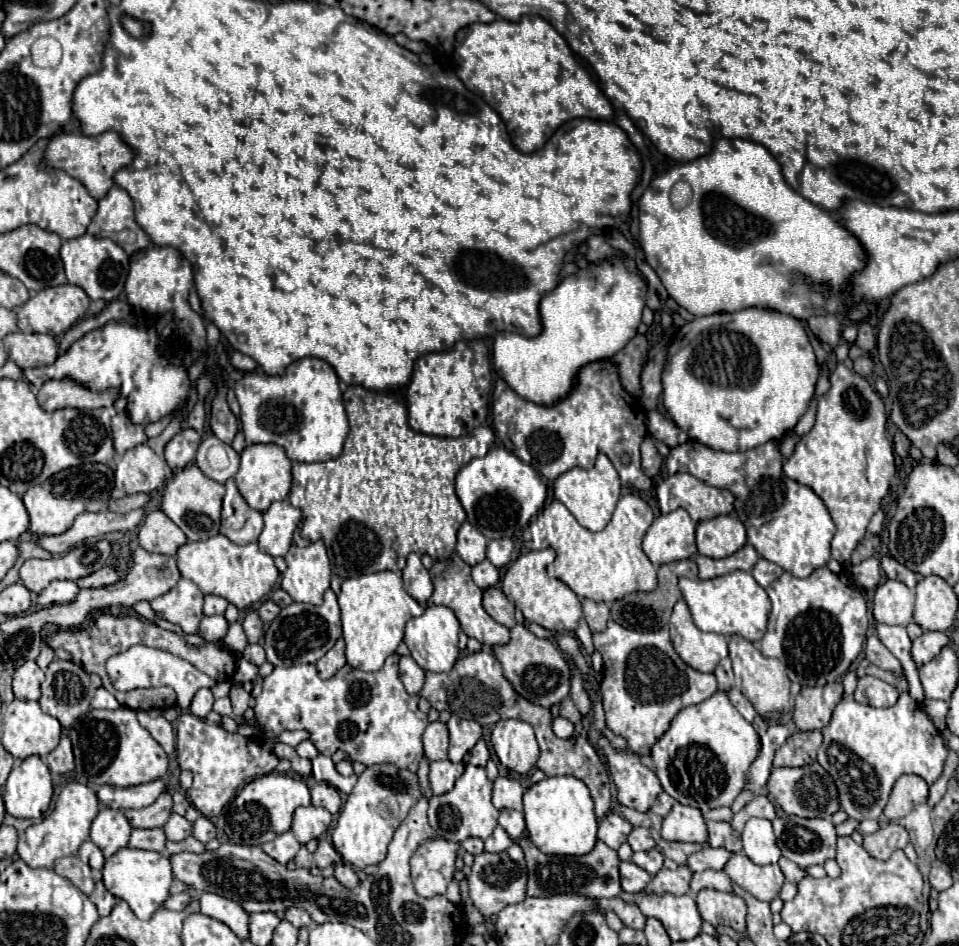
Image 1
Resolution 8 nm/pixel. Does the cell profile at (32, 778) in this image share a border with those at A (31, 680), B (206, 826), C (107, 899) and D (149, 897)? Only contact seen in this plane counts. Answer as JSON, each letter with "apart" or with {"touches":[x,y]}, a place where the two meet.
{"A":"apart","B":"apart","C":"apart","D":"apart"}

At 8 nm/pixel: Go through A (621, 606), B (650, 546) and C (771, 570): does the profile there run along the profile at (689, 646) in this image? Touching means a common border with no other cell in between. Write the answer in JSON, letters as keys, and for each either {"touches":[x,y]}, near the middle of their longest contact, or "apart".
{"A":{"touches":[672,609]},"B":"apart","C":"apart"}

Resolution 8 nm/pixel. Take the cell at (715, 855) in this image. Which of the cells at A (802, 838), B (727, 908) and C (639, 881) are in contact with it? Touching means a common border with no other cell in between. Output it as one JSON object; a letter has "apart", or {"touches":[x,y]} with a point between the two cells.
{"A":"apart","B":"apart","C":"apart"}

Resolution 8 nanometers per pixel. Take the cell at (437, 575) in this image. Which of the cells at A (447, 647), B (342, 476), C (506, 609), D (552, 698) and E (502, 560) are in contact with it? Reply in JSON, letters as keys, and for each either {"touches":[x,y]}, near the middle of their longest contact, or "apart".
{"A":{"touches":[449,609]},"B":{"touches":[444,559]},"C":{"touches":[490,615]},"D":{"touches":[504,643]},"E":"apart"}

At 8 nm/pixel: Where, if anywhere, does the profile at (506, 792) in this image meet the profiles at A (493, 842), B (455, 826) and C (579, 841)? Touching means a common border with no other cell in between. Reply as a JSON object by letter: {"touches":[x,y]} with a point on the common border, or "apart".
{"A":"apart","B":{"touches":[491,797]},"C":{"touches":[522,799]}}

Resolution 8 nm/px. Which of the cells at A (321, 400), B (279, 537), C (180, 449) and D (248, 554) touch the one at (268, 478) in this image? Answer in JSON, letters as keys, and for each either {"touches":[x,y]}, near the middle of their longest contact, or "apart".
{"A":{"touches":[277,445]},"B":{"touches":[273,502]},"C":"apart","D":"apart"}

